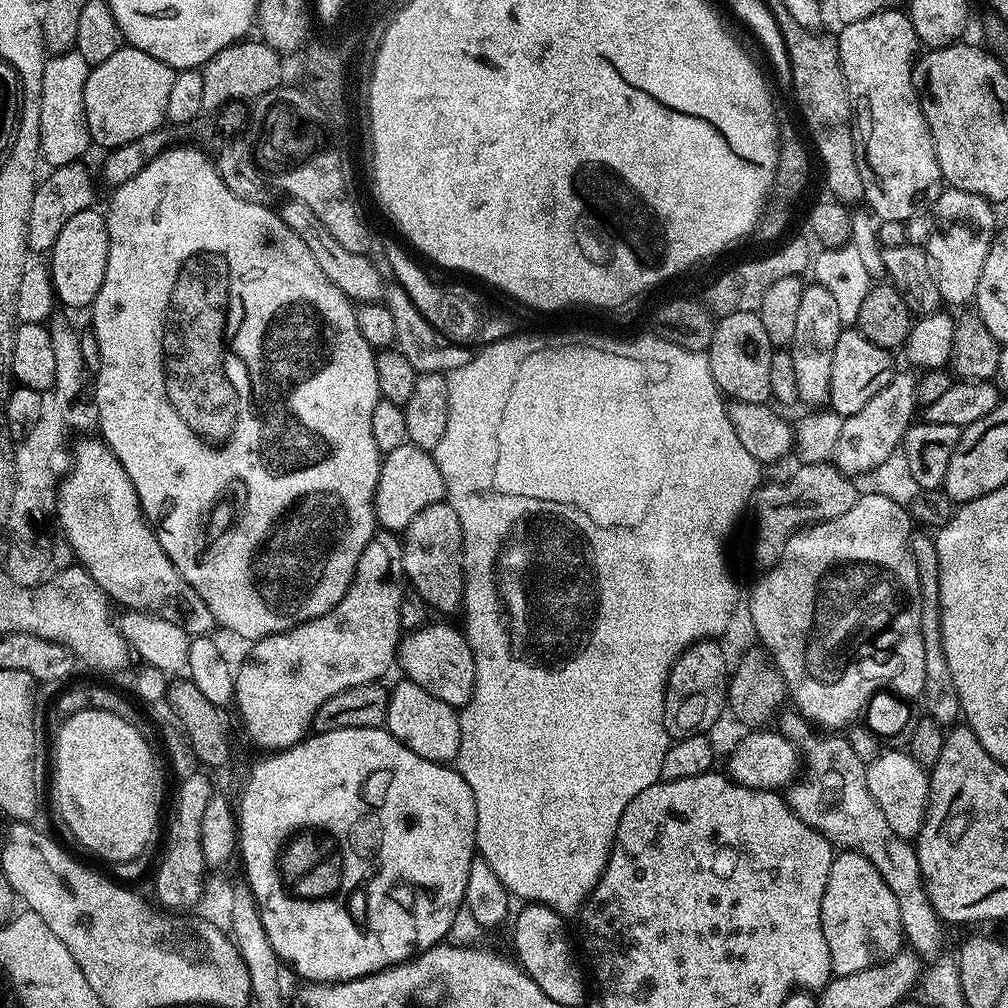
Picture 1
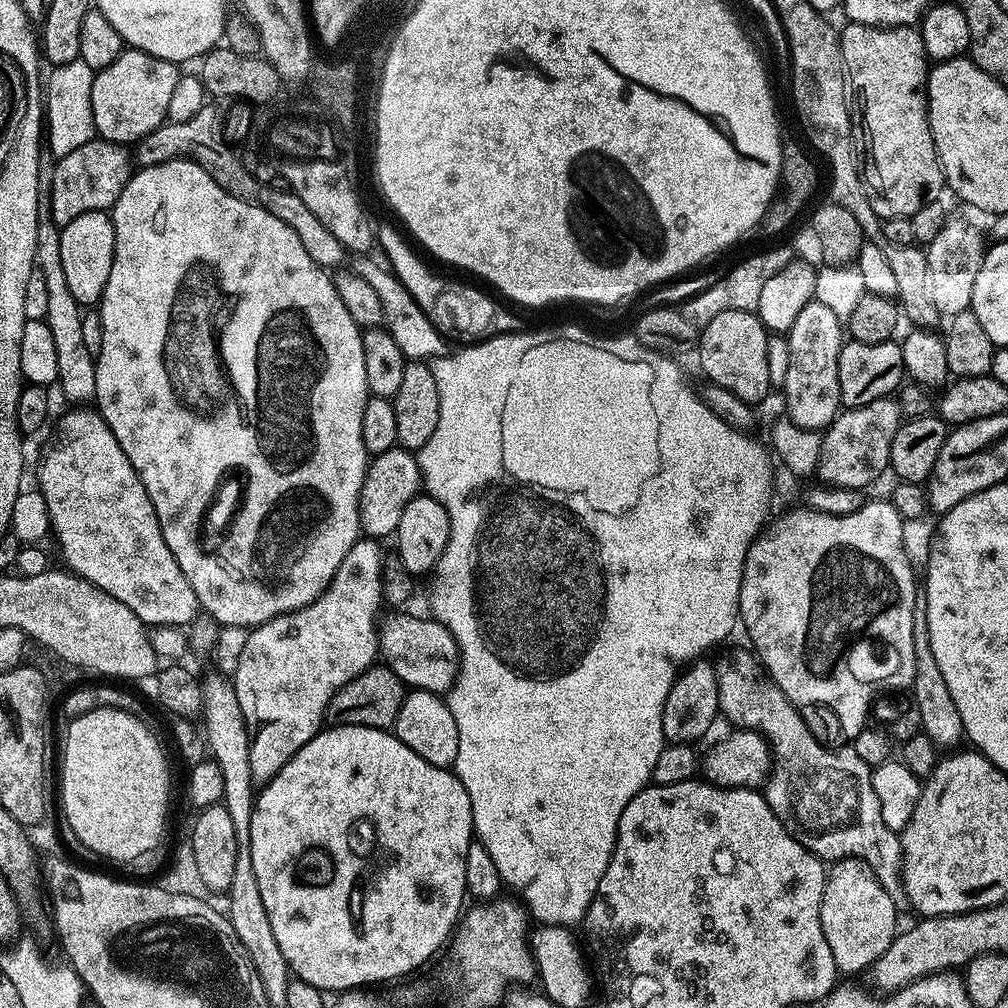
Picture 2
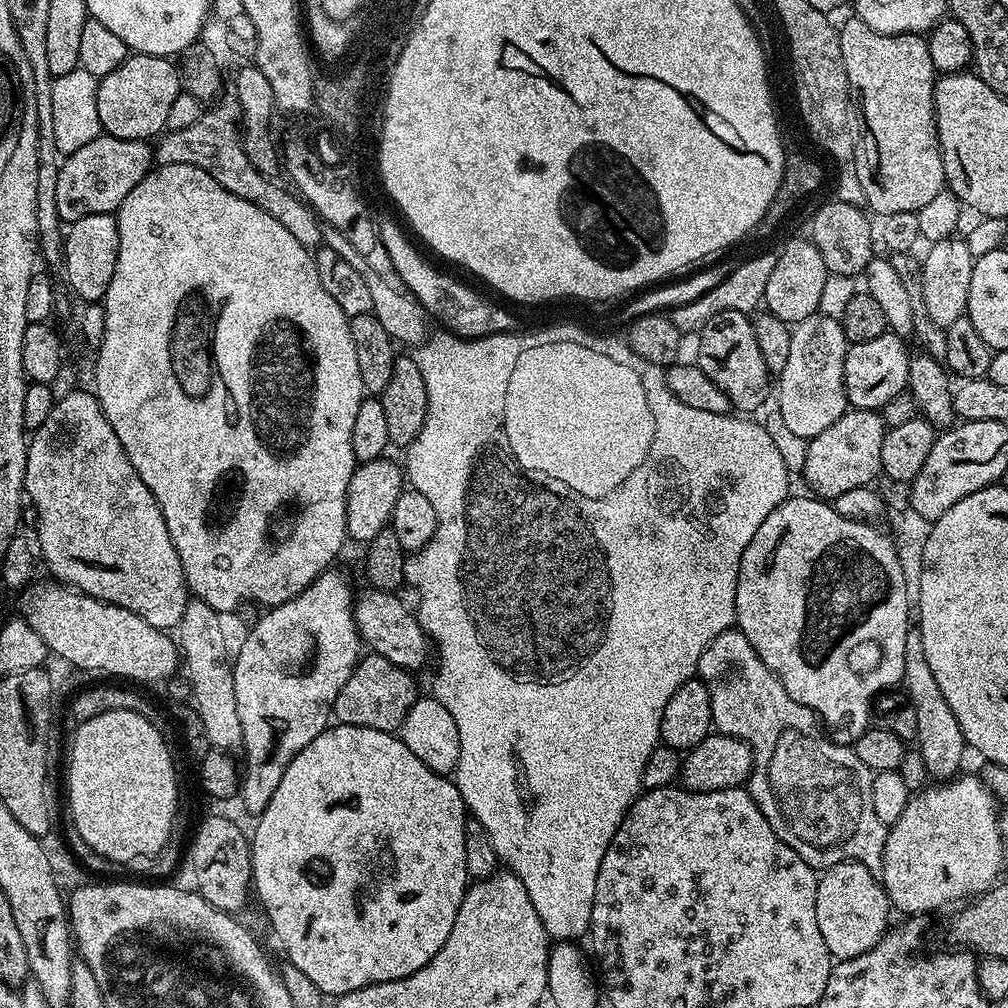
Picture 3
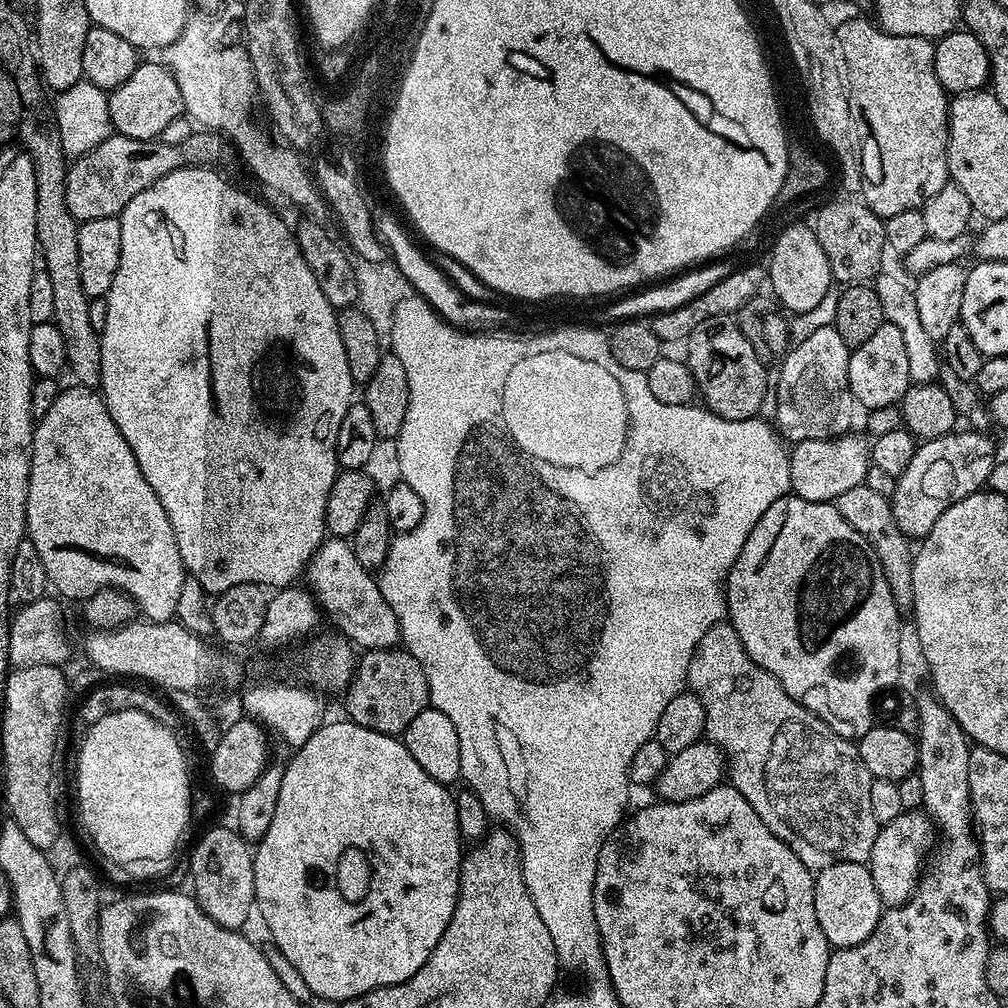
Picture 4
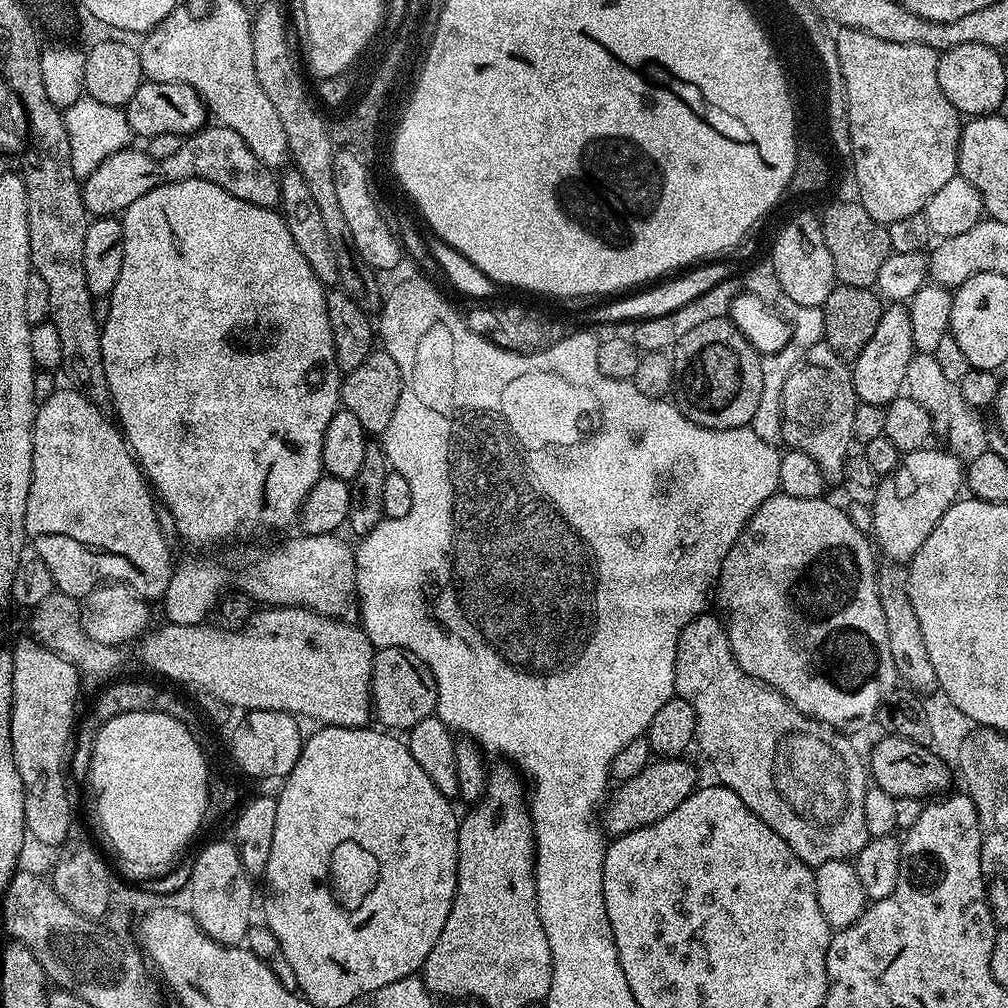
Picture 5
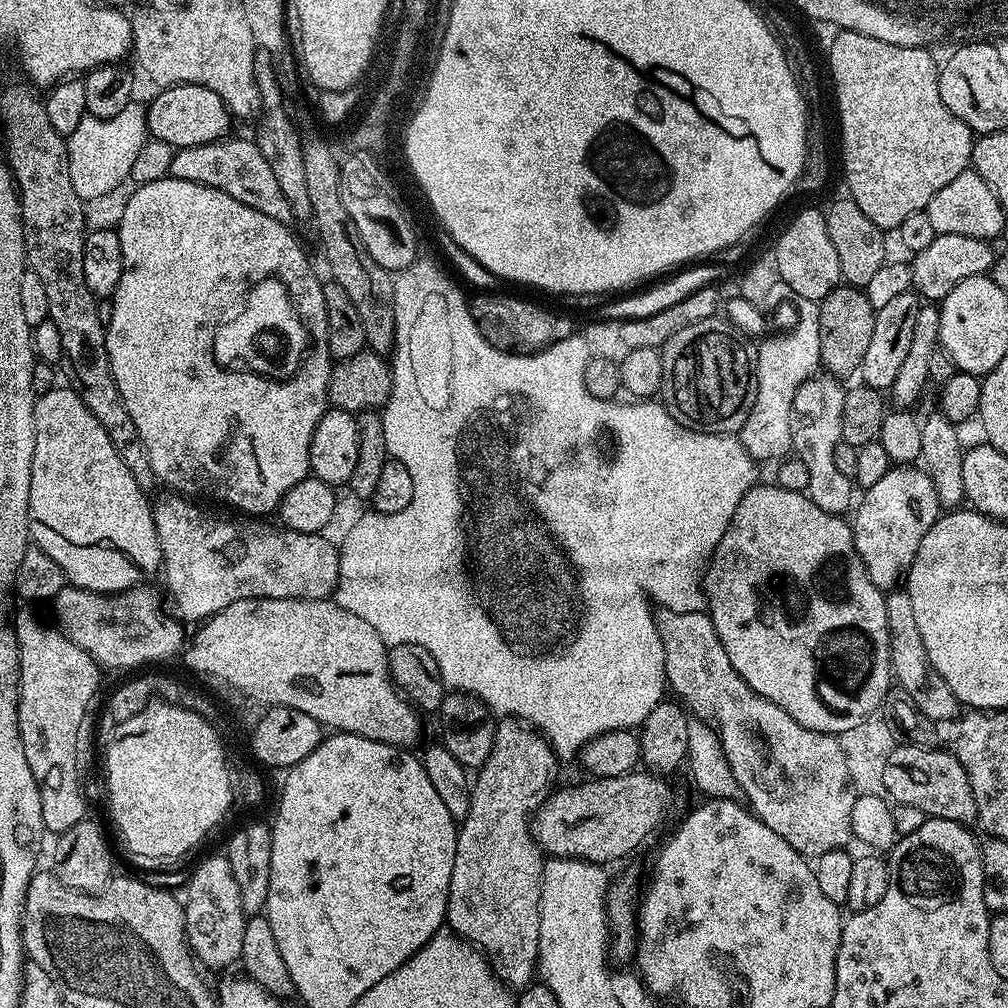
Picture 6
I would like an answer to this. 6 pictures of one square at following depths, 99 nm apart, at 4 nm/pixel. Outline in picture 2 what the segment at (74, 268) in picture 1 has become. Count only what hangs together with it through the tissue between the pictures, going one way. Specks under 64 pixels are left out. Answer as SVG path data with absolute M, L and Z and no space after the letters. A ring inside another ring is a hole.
M104 210L78 214L74 222L63 225L59 231L62 269L70 293L81 306L99 305L110 278L110 266L114 266L114 226L111 215Z

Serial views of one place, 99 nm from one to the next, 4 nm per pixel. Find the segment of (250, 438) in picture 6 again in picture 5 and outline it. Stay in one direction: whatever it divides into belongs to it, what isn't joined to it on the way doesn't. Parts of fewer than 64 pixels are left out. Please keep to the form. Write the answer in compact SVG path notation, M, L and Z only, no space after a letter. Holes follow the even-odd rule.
M187 180L187 181L186 181L186 182L174 182L174 183L173 183L173 184L159 184L159 185L158 185L158 187L156 187L156 188L155 188L155 189L154 189L154 190L150 190L150 194L142 194L142 198L138 198L138 199L137 199L137 200L135 200L135 201L134 201L134 202L133 202L133 203L132 203L132 205L131 205L131 206L130 206L130 207L128 207L128 208L127 208L127 210L126 210L126 211L125 211L125 212L124 212L124 213L123 213L123 214L122 214L122 223L123 223L123 226L124 226L124 257L123 257L123 258L122 258L122 274L118 274L118 282L114 282L114 290L113 290L113 291L112 291L112 294L111 294L111 296L109 296L109 297L108 297L108 298L109 298L109 300L110 300L110 316L109 316L109 317L108 317L108 318L106 318L106 320L105 320L105 322L104 322L104 324L103 324L103 327L101 327L101 330L100 330L100 337L101 337L101 338L102 338L102 362L103 362L103 363L104 363L104 365L105 365L105 366L106 366L106 382L107 382L107 383L108 383L108 399L109 399L109 401L110 401L110 408L113 408L113 410L114 410L114 411L116 411L116 416L117 416L117 417L116 417L116 416L115 416L115 419L116 419L116 420L117 420L117 421L118 421L118 424L119 424L119 427L120 427L120 428L121 428L121 429L122 429L122 431L123 431L123 433L124 433L124 439L125 439L125 440L127 440L127 441L128 441L128 447L129 447L129 448L131 448L131 449L132 449L132 455L133 455L133 456L135 456L135 457L136 457L136 459L137 459L137 461L138 461L138 463L139 463L139 465L140 465L140 467L141 467L141 469L142 469L142 471L143 471L143 473L144 473L144 475L145 475L145 477L146 477L146 479L147 479L147 481L148 481L148 483L149 483L149 485L151 485L151 487L152 487L152 488L153 488L153 489L154 489L154 492L155 492L155 495L156 495L156 496L157 496L157 497L158 497L158 498L159 498L159 499L160 499L160 501L162 501L162 503L163 503L163 504L165 504L165 505L166 505L166 506L170 506L170 514L174 514L174 518L175 518L175 519L176 519L176 525L177 525L177 526L178 526L178 530L179 530L179 531L180 531L180 540L181 540L181 541L184 541L184 542L186 542L186 540L189 540L189 542L190 542L190 543L192 543L192 544L220 544L220 543L222 543L222 542L223 542L223 540L250 540L250 541L246 541L246 542L252 542L252 541L255 541L255 540L252 540L252 539L254 539L254 538L255 538L255 536L264 536L264 535L266 535L266 534L267 534L267 532L280 532L280 531L282 531L282 530L283 530L283 528L288 528L288 527L290 527L290 526L291 526L291 524L292 524L292 527L293 527L293 525L295 525L295 524L296 524L296 523L297 523L297 520L298 520L298 517L299 517L299 514L300 514L300 508L301 508L301 506L302 506L302 505L303 505L303 504L304 504L304 499L305 499L305 498L306 498L306 494L310 494L310 490L311 490L311 489L312 489L312 487L313 487L313 486L314 486L314 482L318 482L318 481L319 481L319 480L320 480L320 478L321 478L321 475L322 475L322 473L323 473L323 472L324 472L324 463L323 463L323 462L322 462L322 438L326 438L326 426L330 426L330 418L334 418L334 414L335 414L335 413L336 413L336 411L337 411L337 410L338 410L338 409L339 409L339 408L340 408L340 407L341 407L341 402L340 402L340 382L341 382L341 379L342 379L342 373L341 373L341 370L340 370L340 367L339 367L339 366L338 366L338 362L337 362L337 361L336 361L336 355L335 355L335 354L334 354L334 338L333 338L333 337L332 337L332 335L331 335L331 334L330 334L330 318L329 318L329 317L328 317L328 311L327 311L327 310L326 310L326 288L325 288L325 285L323 285L323 284L321 284L321 283L320 283L320 279L318 279L318 278L317 278L317 276L316 276L316 275L315 275L315 274L314 274L314 270L310 270L310 262L306 262L306 258L302 258L302 253L300 253L300 252L299 252L299 250L298 250L298 246L294 246L294 238L290 238L290 230L289 230L289 229L288 229L288 227L287 227L287 226L286 226L286 222L285 222L285 221L284 221L284 217L283 217L283 215L281 215L281 213L280 213L280 212L279 212L279 211L277 211L277 209L276 209L276 208L263 208L263 207L262 207L262 206L254 206L254 205L253 205L253 204L251 204L251 203L250 203L250 202L242 202L242 198L234 198L234 194L230 194L230 193L229 193L229 192L227 192L227 191L226 191L226 190L222 190L222 186L218 186L218 185L217 185L217 184L215 184L215 183L214 183L214 182L206 182L206 181L205 181L205 180ZM251 324L265 324L265 326L266 326L266 327L268 327L268 328L269 328L269 330L270 330L270 331L272 331L272 333L270 333L270 334L269 334L269 336L268 336L268 345L266 345L266 346L265 346L265 348L235 348L235 346L234 346L234 345L232 345L232 335L234 335L234 334L235 334L235 332L236 332L236 331L238 331L238 330L239 330L239 328L248 328L248 327L250 327L250 326L251 326Z

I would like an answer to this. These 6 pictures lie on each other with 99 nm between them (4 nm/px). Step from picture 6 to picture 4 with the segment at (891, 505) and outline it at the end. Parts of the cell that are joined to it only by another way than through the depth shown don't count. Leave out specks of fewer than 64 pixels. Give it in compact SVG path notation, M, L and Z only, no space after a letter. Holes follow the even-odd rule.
M953 430L942 438L925 440L910 458L910 466L896 477L896 489L891 496L894 518L909 538L923 538L930 534L934 522L954 502L962 502L970 494L981 491L990 478L990 470L996 464L998 453L988 436L980 432Z

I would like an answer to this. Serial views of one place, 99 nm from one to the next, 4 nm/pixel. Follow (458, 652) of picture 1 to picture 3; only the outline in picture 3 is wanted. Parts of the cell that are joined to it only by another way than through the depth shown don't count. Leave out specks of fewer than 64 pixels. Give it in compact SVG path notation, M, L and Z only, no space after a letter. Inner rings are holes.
M369 587L368 592L364 592L354 600L352 617L356 619L356 629L360 632L361 641L368 644L373 653L398 666L409 670L417 670L428 660L430 656L430 640L425 636L420 623L416 621L413 613L399 600L398 595L391 591L380 591L374 587Z

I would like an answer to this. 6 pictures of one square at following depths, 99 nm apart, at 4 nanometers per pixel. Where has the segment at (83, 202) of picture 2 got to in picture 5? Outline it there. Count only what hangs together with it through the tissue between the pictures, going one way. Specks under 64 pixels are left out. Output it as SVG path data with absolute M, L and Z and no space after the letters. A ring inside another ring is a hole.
M205 126L198 132L184 137L182 146L170 158L154 158L147 150L129 146L110 154L89 176L83 177L84 209L93 217L115 217L123 214L142 194L150 194L159 184L173 184L187 180L205 180L222 186L234 198L254 206L276 208L280 199L280 182L277 173L267 168L246 146L234 130L219 126Z

